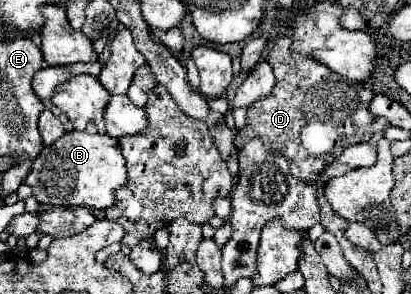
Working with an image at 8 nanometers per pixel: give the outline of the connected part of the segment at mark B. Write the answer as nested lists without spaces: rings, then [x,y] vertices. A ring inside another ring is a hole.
[[[89,123],[85,131],[65,133],[59,141],[45,147],[33,161],[31,171],[25,179],[25,183],[33,187],[33,197],[41,205],[89,207],[89,209],[113,207],[113,191],[125,185],[125,181],[127,181],[125,159],[121,157],[115,139],[97,133],[93,123]]]

